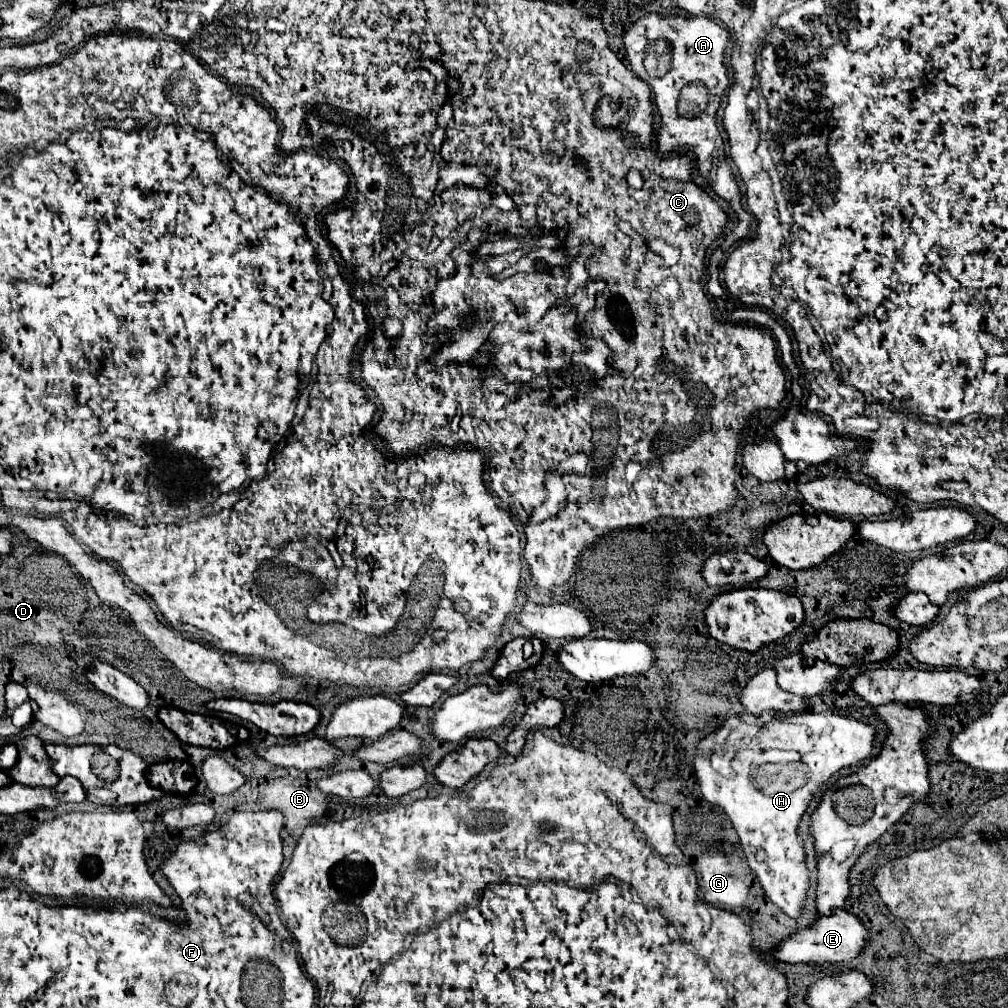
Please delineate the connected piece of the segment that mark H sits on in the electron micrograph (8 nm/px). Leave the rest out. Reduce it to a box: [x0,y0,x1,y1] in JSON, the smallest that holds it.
[692,712,876,918]

